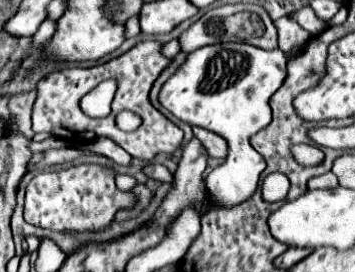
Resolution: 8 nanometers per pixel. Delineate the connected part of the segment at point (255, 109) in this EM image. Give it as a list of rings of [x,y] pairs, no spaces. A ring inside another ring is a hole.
[[[219,43],[219,45],[207,45],[207,47],[193,51],[187,57],[187,61],[179,67],[179,71],[163,85],[163,89],[159,93],[159,101],[163,107],[167,107],[175,117],[179,117],[181,121],[185,121],[189,125],[205,127],[209,131],[219,133],[229,143],[229,155],[227,155],[225,163],[215,167],[205,177],[205,191],[207,191],[211,207],[231,209],[231,207],[243,203],[245,199],[249,199],[251,193],[255,193],[255,189],[259,185],[259,177],[265,169],[265,159],[253,147],[249,147],[249,137],[271,123],[269,99],[283,85],[283,81],[287,77],[285,65],[287,65],[287,57],[279,49],[265,51],[265,49],[247,45],[247,43]]]

